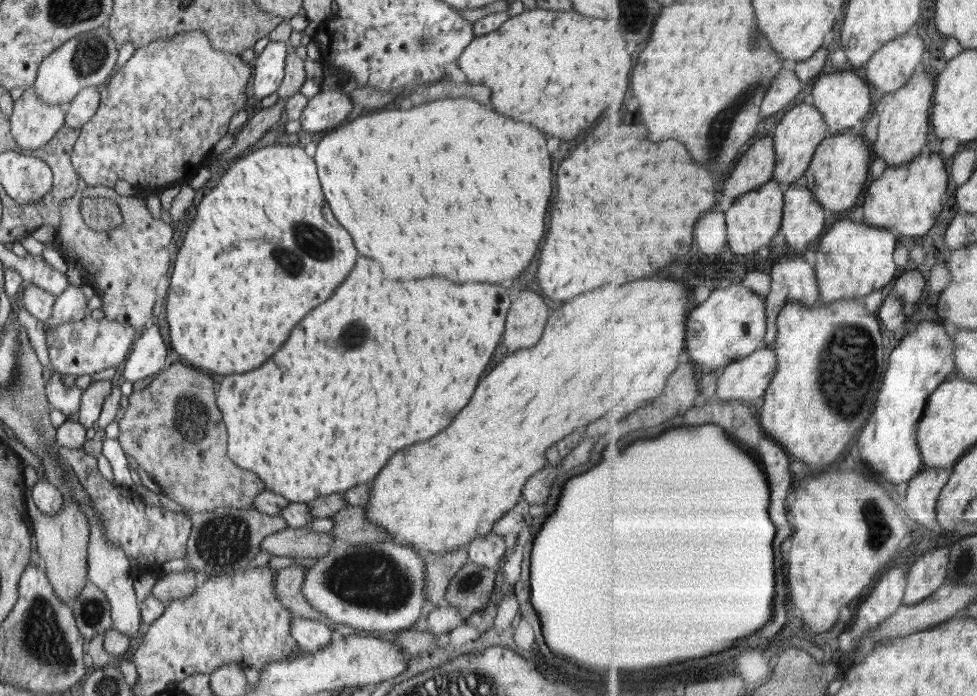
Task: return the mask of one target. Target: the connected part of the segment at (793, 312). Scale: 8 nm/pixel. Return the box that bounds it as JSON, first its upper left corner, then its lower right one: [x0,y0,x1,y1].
[759,298,892,468]

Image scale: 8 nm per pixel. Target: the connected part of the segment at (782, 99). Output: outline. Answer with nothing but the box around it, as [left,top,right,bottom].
[763,67,804,116]

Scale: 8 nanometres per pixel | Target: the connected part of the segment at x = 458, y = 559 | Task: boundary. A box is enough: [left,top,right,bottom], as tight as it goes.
[424,547,469,607]

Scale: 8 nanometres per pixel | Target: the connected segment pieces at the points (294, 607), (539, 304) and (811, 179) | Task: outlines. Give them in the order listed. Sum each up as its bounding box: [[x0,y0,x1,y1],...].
[[274,562,334,628],[504,292,548,352],[804,128,875,212]]

